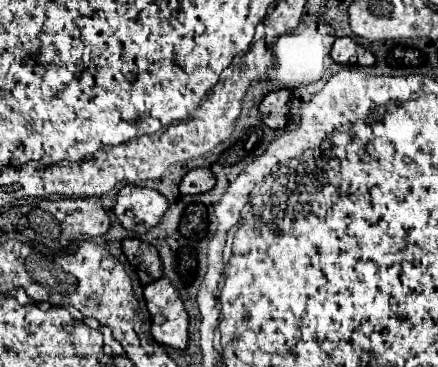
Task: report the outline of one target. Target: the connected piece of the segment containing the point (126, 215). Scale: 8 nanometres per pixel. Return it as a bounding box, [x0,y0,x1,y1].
[114,186,168,234]

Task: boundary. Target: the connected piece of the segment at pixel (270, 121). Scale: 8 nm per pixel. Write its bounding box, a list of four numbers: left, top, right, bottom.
[260,90,290,128]

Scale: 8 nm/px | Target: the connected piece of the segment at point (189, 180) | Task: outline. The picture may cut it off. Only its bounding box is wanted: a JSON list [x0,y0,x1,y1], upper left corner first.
[178,168,216,194]

